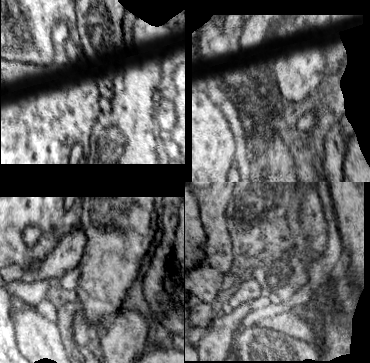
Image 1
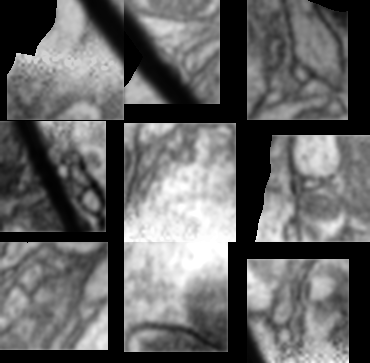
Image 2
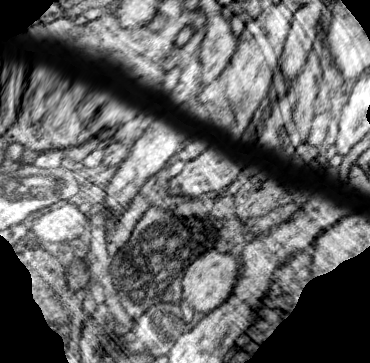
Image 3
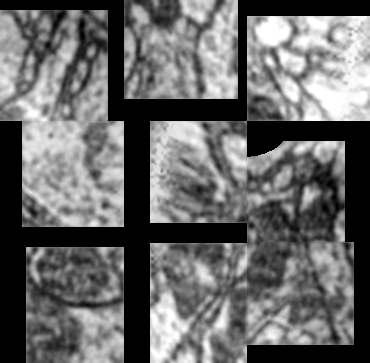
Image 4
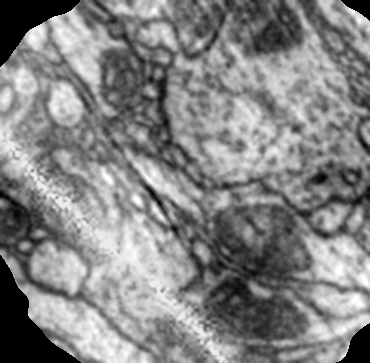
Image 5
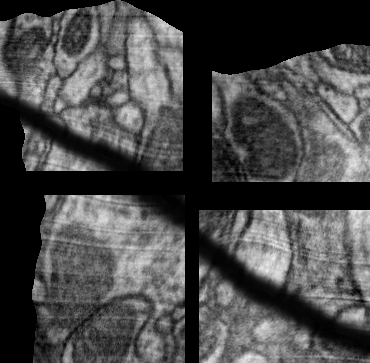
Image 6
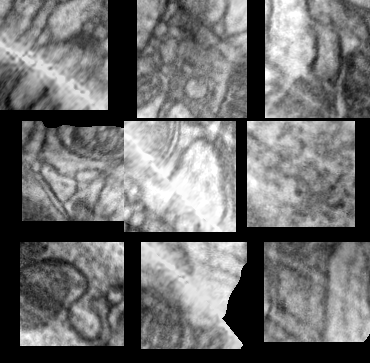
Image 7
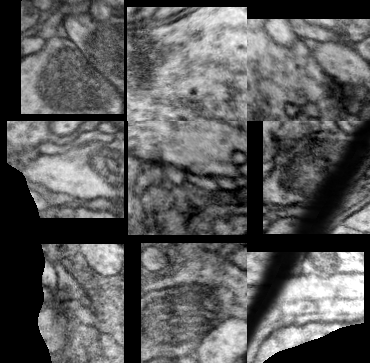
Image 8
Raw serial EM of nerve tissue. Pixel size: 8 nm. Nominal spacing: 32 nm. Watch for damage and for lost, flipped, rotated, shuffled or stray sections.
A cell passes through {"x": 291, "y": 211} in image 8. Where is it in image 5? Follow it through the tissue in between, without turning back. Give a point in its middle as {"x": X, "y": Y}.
{"x": 202, "y": 250}

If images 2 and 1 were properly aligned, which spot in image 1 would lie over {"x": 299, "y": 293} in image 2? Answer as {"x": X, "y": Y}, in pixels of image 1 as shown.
{"x": 157, "y": 218}

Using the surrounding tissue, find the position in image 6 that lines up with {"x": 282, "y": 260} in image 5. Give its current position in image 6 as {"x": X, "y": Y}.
{"x": 176, "y": 128}

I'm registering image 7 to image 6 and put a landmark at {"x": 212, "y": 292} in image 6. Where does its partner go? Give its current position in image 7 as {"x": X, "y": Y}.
{"x": 156, "y": 47}

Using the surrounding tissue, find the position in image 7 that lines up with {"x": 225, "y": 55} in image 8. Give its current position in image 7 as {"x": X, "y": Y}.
{"x": 279, "y": 152}

